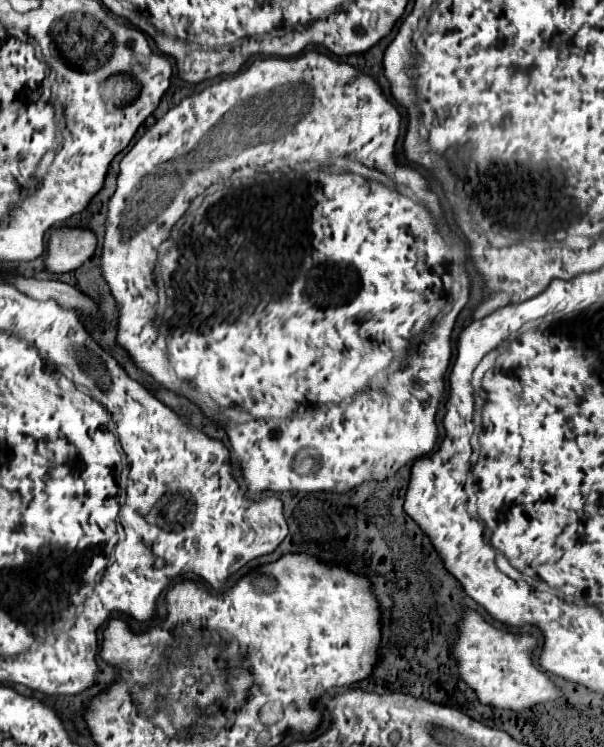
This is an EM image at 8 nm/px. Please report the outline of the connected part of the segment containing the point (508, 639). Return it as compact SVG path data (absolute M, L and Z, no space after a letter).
M465 610L455 644L457 646L453 648L459 656L459 674L477 692L483 704L491 704L495 708L523 710L533 704L555 700L559 696L557 686L531 662L531 650L537 644L533 636L519 636L497 630L487 624L477 612Z

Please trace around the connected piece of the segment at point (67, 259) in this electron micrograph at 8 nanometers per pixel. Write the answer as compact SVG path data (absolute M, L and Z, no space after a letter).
M57 226L51 232L47 244L45 270L51 274L77 270L93 254L93 250L95 250L95 234L89 228Z

